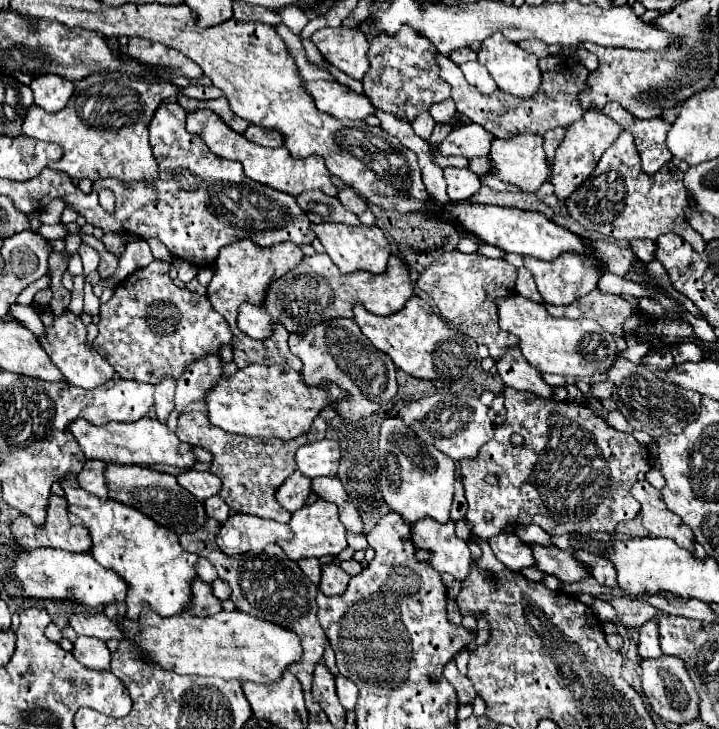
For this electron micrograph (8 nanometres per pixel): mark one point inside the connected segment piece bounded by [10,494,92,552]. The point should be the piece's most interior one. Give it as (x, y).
(57, 532)

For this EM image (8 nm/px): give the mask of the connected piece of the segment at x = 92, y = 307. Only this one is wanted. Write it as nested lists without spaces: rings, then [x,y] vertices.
[[[85,282],[84,284],[84,306],[83,312],[95,316],[100,312],[100,300],[94,295],[92,286]]]

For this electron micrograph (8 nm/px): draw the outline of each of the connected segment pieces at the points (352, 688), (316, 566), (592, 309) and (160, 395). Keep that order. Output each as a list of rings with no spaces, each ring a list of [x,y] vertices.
[[[338,674],[336,676],[336,694],[340,698],[340,704],[346,708],[346,710],[352,710],[356,706],[356,698],[358,698],[358,688],[352,680],[348,680],[346,676]]]
[[[302,558],[298,562],[298,566],[302,568],[302,572],[310,578],[310,582],[314,582],[316,586],[320,584],[320,562],[316,558]]]
[[[600,290],[590,292],[588,296],[576,300],[568,306],[546,304],[546,310],[558,318],[590,318],[596,320],[606,332],[614,336],[624,336],[622,322],[632,314],[632,306],[620,296],[602,294]]]
[[[164,376],[156,386],[154,406],[160,422],[166,422],[170,410],[174,408],[174,390],[176,390],[176,380],[170,380],[170,376]]]

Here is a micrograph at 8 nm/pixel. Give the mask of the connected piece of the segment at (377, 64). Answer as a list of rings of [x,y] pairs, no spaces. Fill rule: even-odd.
[[[404,26],[396,36],[370,36],[370,34],[366,34],[368,38],[370,38],[370,52],[368,52],[368,58],[370,58],[370,70],[366,72],[366,76],[364,76],[364,80],[362,80],[362,84],[364,84],[364,90],[366,90],[366,96],[370,98],[370,102],[376,106],[376,108],[380,108],[380,110],[384,110],[384,112],[390,112],[390,114],[394,114],[396,118],[400,118],[400,120],[406,120],[406,122],[412,122],[420,112],[426,112],[434,102],[442,102],[442,100],[446,100],[446,98],[450,98],[450,86],[444,82],[444,80],[440,80],[438,78],[438,66],[436,66],[436,60],[434,60],[434,56],[436,56],[436,48],[430,44],[430,40],[426,40],[426,38],[422,38],[422,36],[418,36],[412,28],[408,28],[408,26]]]

